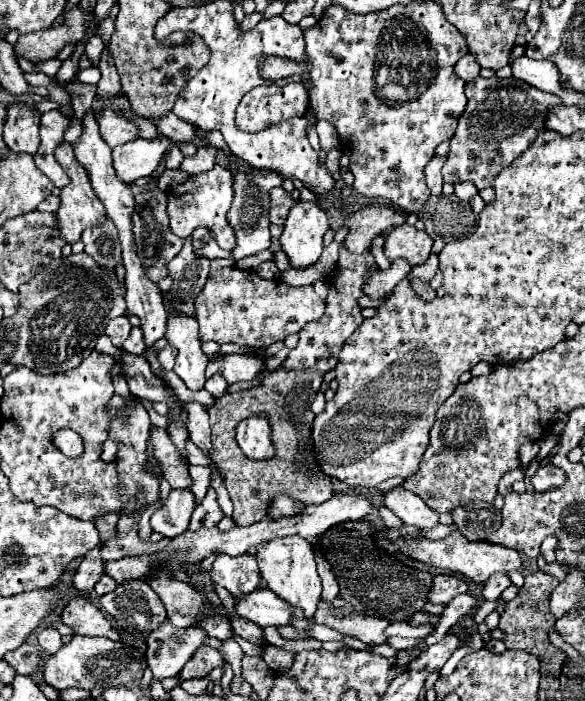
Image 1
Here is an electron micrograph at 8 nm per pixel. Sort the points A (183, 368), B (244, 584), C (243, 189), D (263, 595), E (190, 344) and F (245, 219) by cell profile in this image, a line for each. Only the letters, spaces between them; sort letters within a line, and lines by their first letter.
A E
B
C F
D

